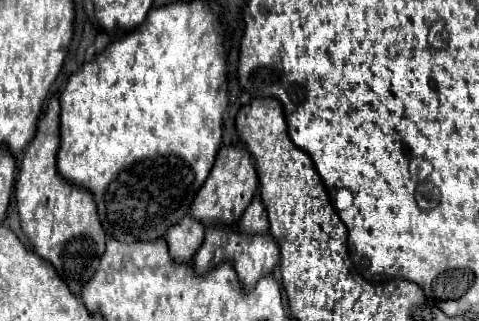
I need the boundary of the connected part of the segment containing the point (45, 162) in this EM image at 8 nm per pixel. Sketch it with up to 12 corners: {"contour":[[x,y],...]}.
{"contour":[[52,94],[16,182],[22,230],[80,292],[104,254],[90,190],[56,170]]}

